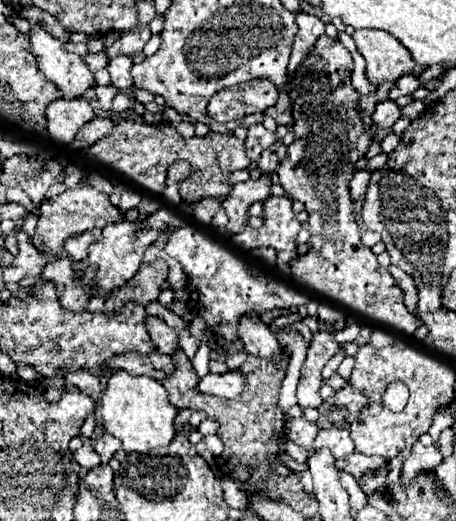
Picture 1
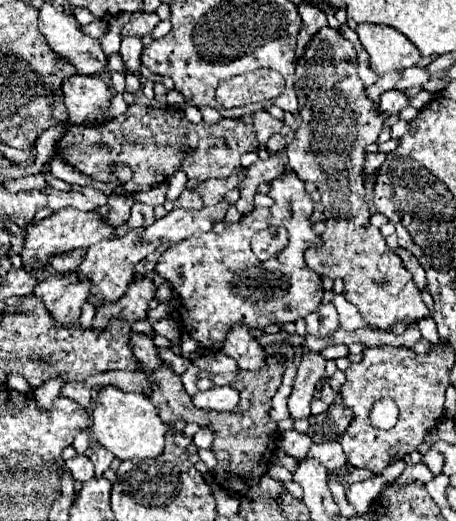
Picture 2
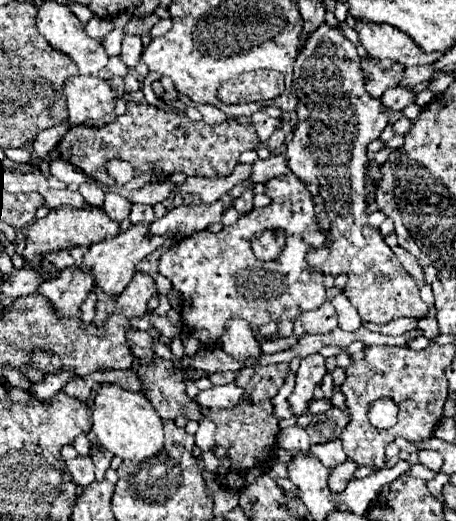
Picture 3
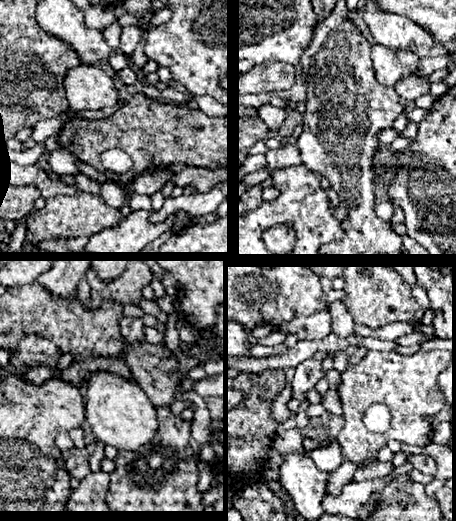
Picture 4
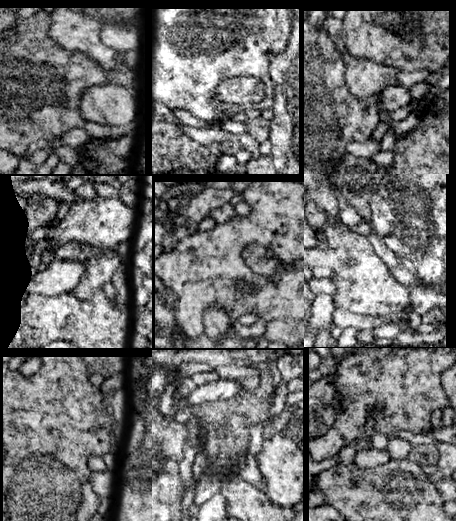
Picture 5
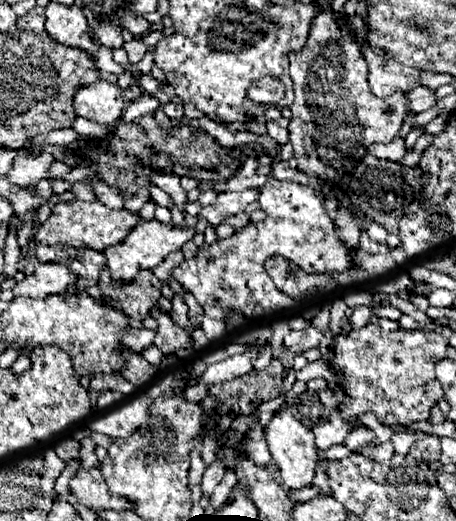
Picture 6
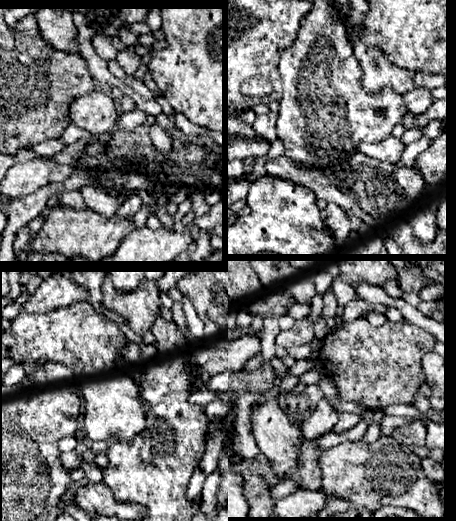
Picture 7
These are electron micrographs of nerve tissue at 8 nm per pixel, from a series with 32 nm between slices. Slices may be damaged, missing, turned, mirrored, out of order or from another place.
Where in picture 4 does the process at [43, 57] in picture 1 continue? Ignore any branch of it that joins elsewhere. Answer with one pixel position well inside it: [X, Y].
[59, 15]

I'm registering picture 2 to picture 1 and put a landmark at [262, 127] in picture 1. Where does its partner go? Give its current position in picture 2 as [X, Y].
[270, 114]

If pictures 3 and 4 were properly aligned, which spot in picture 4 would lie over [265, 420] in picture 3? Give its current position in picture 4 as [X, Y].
[260, 426]

